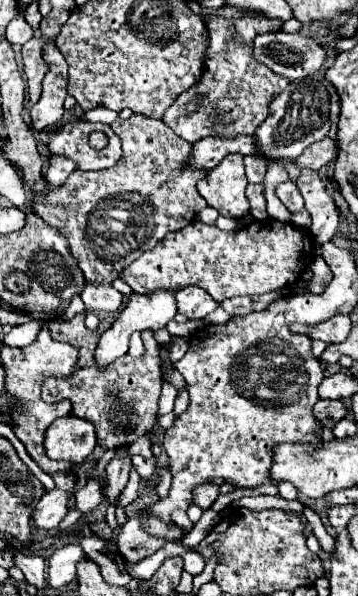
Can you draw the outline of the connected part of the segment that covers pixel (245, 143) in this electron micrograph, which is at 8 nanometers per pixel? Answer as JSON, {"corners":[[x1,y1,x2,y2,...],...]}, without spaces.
{"corners":[[209,137,209,139,201,139,201,141,193,143,193,151,189,155,189,167,211,169,229,153,251,155,253,153,253,137,241,137,241,139]]}

